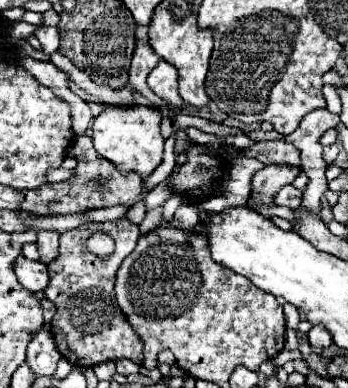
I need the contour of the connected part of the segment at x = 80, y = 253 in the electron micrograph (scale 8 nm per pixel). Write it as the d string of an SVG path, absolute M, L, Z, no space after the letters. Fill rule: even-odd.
M128 219L84 224L78 229L70 229L60 235L60 255L48 265L50 285L44 291L46 297L56 305L56 315L52 319L52 337L58 351L76 367L94 367L104 361L132 359L142 363L142 339L134 333L122 309L114 299L114 275L126 255L136 247L140 237L138 225ZM102 231L114 239L114 253L110 257L96 257L86 249L86 239Z

